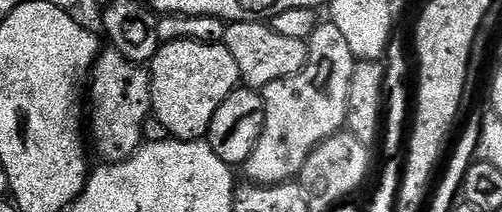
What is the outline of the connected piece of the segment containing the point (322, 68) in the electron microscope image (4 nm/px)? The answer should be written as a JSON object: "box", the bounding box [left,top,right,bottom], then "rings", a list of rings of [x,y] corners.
{"box":[243,23,355,185],"rings":[[[332,23],[318,24],[307,39],[307,56],[305,65],[297,72],[271,83],[260,90],[265,108],[263,131],[259,135],[259,143],[255,143],[255,151],[245,160],[243,172],[255,185],[283,185],[292,182],[298,176],[311,155],[329,137],[336,137],[347,125],[349,111],[349,84],[353,78],[355,58],[347,39],[343,39],[343,31]]]}

